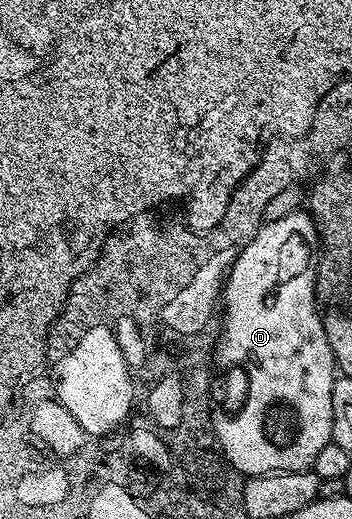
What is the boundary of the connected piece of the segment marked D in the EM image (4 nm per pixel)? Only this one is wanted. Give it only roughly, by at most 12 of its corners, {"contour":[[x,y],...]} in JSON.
{"contour":[[309,212],[230,281],[217,352],[247,398],[217,444],[246,477],[332,440],[336,366]]}

